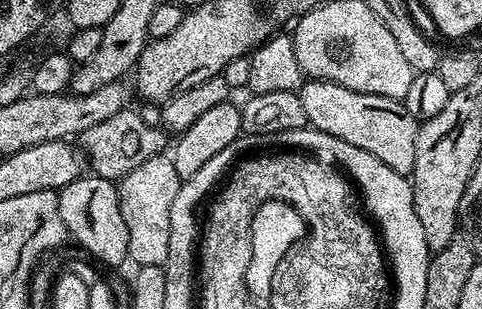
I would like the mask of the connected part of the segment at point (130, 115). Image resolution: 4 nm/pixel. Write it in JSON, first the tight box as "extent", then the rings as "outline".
{"extent":[78,110,170,182],"outline":[[[136,110],[119,112],[104,122],[98,122],[96,126],[90,126],[79,134],[78,141],[87,163],[88,160],[92,163],[91,171],[113,182],[123,180],[126,174],[130,174],[130,170],[134,170],[134,166],[146,162],[146,158],[161,155],[170,144],[164,129],[145,123]]]}

